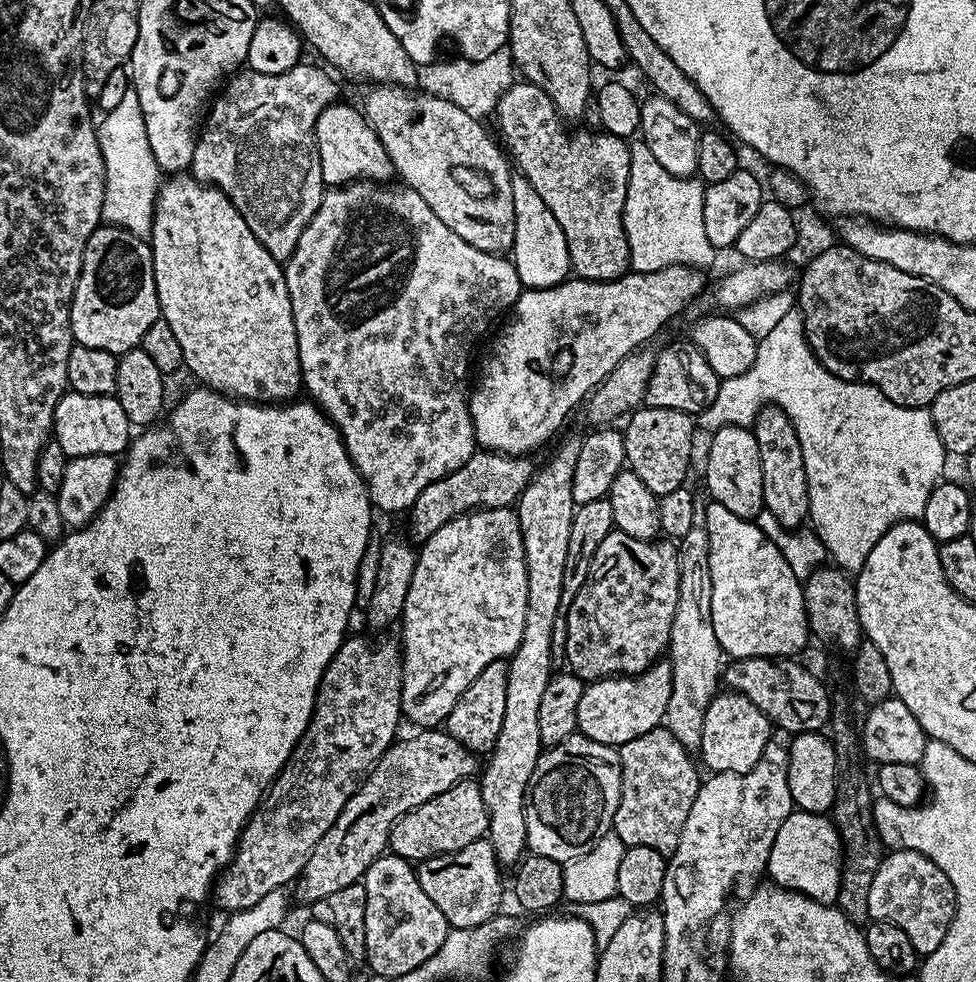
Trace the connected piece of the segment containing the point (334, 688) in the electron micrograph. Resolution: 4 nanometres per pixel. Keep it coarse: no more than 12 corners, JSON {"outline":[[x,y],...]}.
{"outline":[[349,635],[214,900],[291,885],[397,739],[402,645]]}

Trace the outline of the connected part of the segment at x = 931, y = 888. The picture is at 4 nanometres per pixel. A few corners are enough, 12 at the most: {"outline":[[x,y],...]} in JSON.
{"outline":[[892,850],[868,915],[898,926],[926,957],[956,917],[931,855]]}

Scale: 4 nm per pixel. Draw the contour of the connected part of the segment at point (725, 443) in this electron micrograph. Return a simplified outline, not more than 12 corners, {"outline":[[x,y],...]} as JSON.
{"outline":[[752,428],[711,433],[704,484],[730,514],[765,511]]}

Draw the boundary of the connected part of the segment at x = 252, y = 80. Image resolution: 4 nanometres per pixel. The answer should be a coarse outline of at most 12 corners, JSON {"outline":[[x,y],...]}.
{"outline":[[323,67],[237,71],[190,169],[291,258],[326,191]]}

